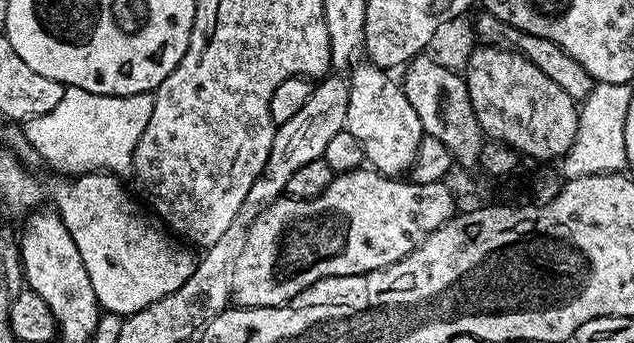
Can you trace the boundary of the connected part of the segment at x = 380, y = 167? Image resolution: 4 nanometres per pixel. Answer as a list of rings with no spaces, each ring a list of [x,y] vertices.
[[[362,63],[349,76],[349,107],[346,132],[352,133],[361,143],[366,164],[376,173],[398,178],[402,171],[410,170],[415,163],[417,147],[425,136],[421,119],[413,111],[413,103],[403,94],[403,86],[390,72],[376,65]]]

